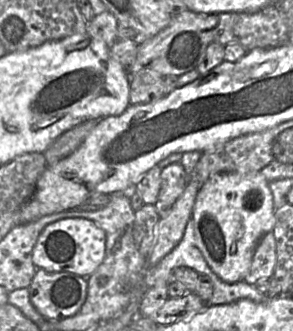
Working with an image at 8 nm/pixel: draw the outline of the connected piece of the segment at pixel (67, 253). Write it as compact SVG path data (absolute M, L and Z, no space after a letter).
M65 218L47 225L40 233L32 251L37 269L49 273L67 272L88 278L105 256L106 234L96 223L84 218Z

